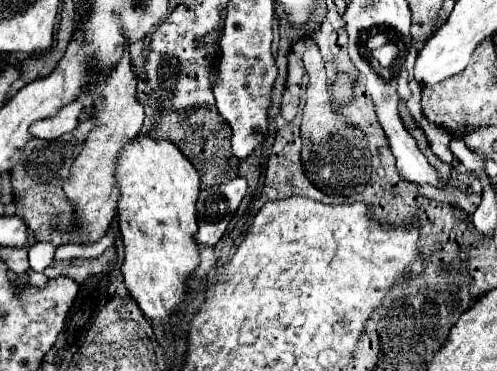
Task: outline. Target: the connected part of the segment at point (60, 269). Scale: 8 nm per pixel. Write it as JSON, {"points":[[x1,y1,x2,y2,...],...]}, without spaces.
{"points":[[106,249,100,257,96,259,74,259,72,261,62,261,62,263,52,263,50,269,46,269,46,277,54,279,60,275,70,275,76,283,82,283,84,279,90,277,90,273,100,273,108,269,108,265,114,259,114,249]]}

